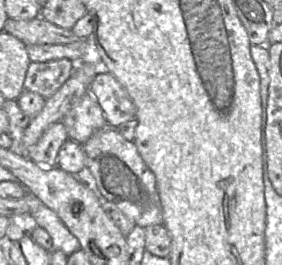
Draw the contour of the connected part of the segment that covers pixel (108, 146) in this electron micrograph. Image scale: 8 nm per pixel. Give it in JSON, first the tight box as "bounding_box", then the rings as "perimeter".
{"bounding_box":[82,126,163,228],"perimeter":[[[106,126],[95,132],[82,144],[87,172],[93,177],[100,194],[114,204],[136,226],[146,228],[150,225],[162,225],[163,214],[156,178],[146,166],[133,141],[127,141],[116,128]]]}

